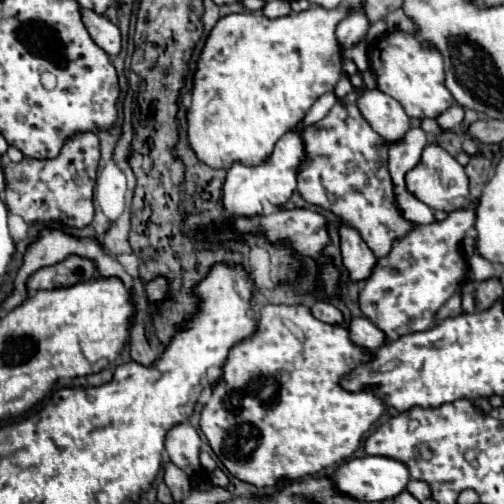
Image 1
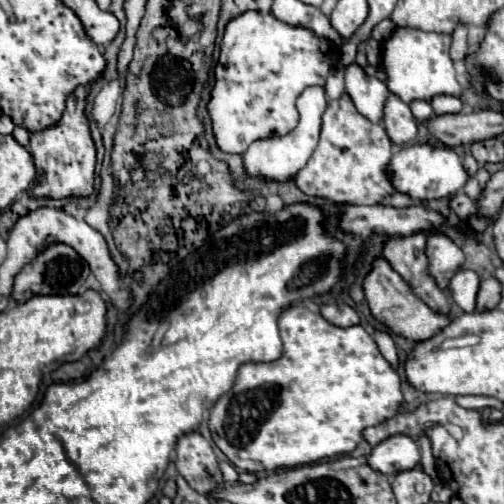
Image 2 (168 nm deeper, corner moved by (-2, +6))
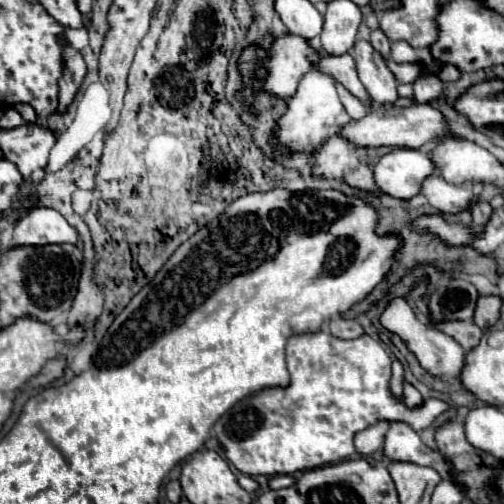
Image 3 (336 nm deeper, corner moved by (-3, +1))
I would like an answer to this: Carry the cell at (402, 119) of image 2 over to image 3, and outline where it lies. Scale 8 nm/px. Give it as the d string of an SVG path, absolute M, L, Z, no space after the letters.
M365 39L355 41L353 59L357 63L359 79L365 85L371 99L379 105L393 105L397 101L397 79L389 71L385 57L373 49Z

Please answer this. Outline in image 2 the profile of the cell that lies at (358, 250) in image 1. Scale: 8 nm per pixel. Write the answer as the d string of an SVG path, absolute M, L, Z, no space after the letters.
M382 256L374 258L372 270L366 274L366 278L362 282L362 288L364 288L366 300L370 304L370 310L372 310L374 318L384 322L388 328L392 328L392 332L404 336L406 340L414 340L414 342L428 340L430 336L440 332L444 326L448 326L450 320L452 320L450 314L434 312L418 296L414 296L414 292L410 292L408 284L402 280L402 276L398 272L394 272Z

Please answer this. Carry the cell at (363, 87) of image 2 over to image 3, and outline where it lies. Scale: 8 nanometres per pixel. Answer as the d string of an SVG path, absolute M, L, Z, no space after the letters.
M319 53L319 61L315 63L315 69L331 75L337 83L341 83L343 87L347 87L359 99L369 99L363 83L357 77L355 61L353 61L353 57L349 53L343 53L343 55Z

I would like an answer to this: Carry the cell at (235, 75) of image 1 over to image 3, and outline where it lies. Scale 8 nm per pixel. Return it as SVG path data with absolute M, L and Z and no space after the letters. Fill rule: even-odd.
M281 35L275 39L273 47L265 53L261 51L257 45L251 45L243 51L241 55L241 71L243 71L243 79L245 79L245 89L243 89L243 97L245 99L251 99L255 95L257 89L265 89L277 97L283 97L283 99L291 99L297 91L297 85L299 85L299 79L313 69L313 63L317 61L317 49L313 49L307 39L303 37L291 37L291 35ZM255 63L263 63L267 67L267 79L263 83L255 83L253 81L253 67Z

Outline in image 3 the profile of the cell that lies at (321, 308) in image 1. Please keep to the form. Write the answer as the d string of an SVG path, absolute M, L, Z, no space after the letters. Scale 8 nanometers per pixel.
M333 317L329 321L329 331L333 337L339 337L339 339L355 339L363 335L363 329L357 321L343 319L343 317Z

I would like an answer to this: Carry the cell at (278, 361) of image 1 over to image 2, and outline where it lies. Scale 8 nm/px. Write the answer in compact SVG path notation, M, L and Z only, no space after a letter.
M288 306L284 308L284 312L278 318L278 328L280 328L280 338L284 344L284 352L278 360L272 362L246 362L238 368L234 386L218 398L218 402L210 408L210 432L212 432L212 440L216 442L216 446L226 454L226 458L240 470L246 472L260 472L260 470L278 470L278 468L294 468L294 466L304 466L304 464L312 464L312 462L320 462L324 458L332 458L332 456L340 456L340 454L350 454L358 442L362 440L362 430L380 424L382 420L392 418L398 410L400 410L400 402L402 402L402 392L400 392L400 378L394 372L394 368L390 366L390 362L380 354L376 342L372 340L372 336L362 328L362 326L348 326L348 328L340 328L334 326L330 322L326 322L320 314L310 312L302 306Z

